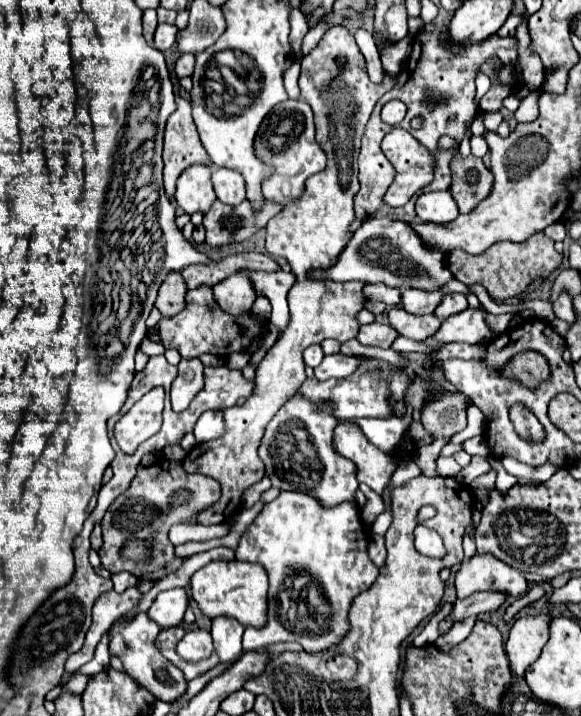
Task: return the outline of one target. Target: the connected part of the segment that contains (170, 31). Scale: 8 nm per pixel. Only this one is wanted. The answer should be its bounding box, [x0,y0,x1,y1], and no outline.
[153,23,177,51]

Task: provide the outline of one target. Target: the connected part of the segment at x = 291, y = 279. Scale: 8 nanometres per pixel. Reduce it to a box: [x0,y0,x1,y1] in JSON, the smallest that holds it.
[249,271,295,331]

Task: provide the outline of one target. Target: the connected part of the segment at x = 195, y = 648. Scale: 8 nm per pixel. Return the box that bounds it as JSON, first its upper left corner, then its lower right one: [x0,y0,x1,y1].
[175,629,213,663]

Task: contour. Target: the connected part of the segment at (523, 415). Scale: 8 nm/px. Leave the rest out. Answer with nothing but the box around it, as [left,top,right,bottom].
[511,405,545,443]

